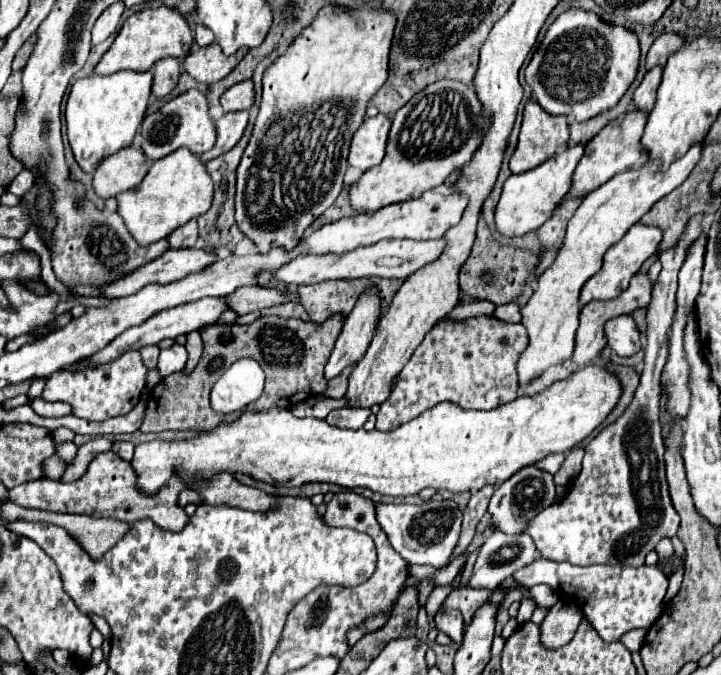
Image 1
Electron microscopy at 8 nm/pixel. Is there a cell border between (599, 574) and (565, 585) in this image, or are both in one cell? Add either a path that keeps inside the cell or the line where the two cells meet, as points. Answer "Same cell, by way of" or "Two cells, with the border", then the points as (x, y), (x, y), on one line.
Same cell, by way of (582, 585)

